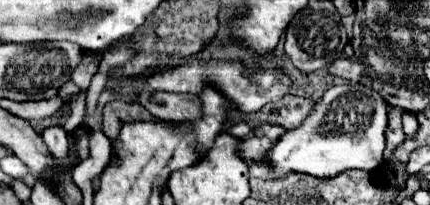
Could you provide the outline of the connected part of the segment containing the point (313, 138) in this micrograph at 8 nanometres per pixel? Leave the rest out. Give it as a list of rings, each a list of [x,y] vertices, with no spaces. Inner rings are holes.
[[[361,84],[333,86],[315,104],[315,112],[311,112],[299,128],[287,130],[277,140],[275,148],[271,148],[269,154],[265,154],[265,164],[273,170],[269,178],[285,178],[291,172],[309,174],[313,178],[335,178],[337,174],[353,168],[371,172],[383,162],[385,128],[387,104],[375,90]],[[325,126],[365,126],[365,132],[327,132]]]

